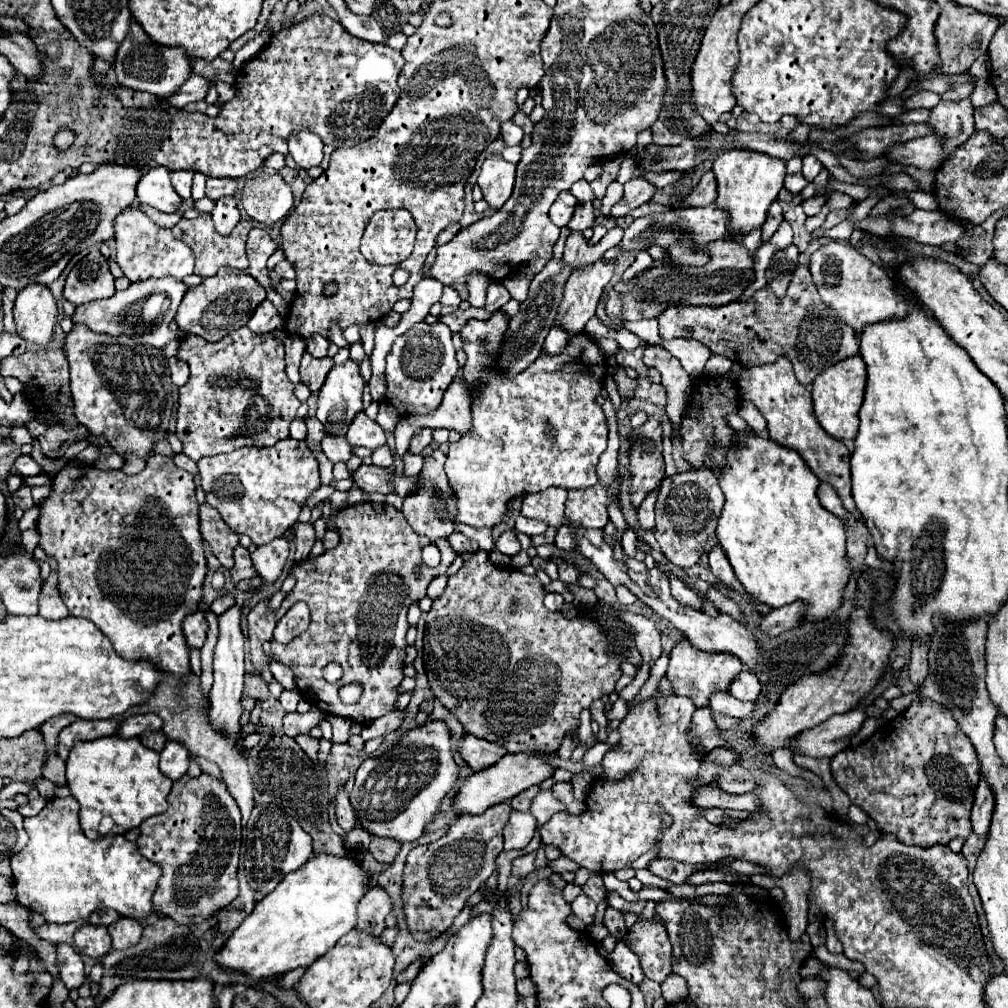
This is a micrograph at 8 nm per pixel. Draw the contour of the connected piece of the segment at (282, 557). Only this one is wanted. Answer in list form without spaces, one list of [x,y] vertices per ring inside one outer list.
[[[281,536],[259,546],[251,554],[251,560],[257,568],[257,574],[263,578],[263,582],[273,582],[275,578],[279,578],[287,562],[287,556],[289,556],[289,540]]]

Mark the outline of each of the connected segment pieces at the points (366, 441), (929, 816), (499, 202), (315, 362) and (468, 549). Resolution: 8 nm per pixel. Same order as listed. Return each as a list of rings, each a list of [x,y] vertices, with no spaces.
[[[363,410],[355,416],[347,430],[347,440],[351,446],[367,446],[377,448],[379,444],[385,444],[385,432],[383,428],[371,420]]]
[[[917,696],[905,712],[883,724],[869,740],[833,756],[831,772],[841,790],[877,822],[881,832],[897,834],[903,844],[933,846],[947,844],[957,836],[967,838],[971,834],[971,806],[979,782],[979,760],[973,760],[969,754],[975,754],[975,748],[959,730],[951,710],[929,698]]]
[[[491,156],[483,162],[477,184],[483,190],[487,204],[499,210],[511,196],[515,184],[515,166],[505,162],[501,156]]]
[[[309,352],[303,354],[303,360],[301,360],[301,368],[299,368],[299,374],[301,374],[301,382],[309,386],[309,390],[317,392],[323,382],[325,382],[325,376],[327,372],[333,368],[333,358],[325,356],[323,360],[311,356]]]
[[[453,532],[453,534],[449,536],[449,542],[451,542],[453,550],[457,550],[459,554],[475,554],[475,552],[479,550],[477,542],[469,540],[469,538],[467,538],[465,534],[461,534],[461,532]]]

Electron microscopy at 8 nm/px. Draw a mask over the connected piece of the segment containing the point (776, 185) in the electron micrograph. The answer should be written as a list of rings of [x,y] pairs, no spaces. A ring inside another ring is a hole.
[[[725,150],[713,162],[713,172],[717,178],[717,200],[715,204],[727,208],[729,214],[729,236],[727,240],[743,240],[743,236],[755,228],[761,228],[771,202],[777,198],[785,180],[785,162],[771,158],[767,154],[751,150]]]

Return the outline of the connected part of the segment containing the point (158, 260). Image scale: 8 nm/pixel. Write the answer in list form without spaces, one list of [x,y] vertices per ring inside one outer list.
[[[139,204],[127,206],[127,210],[115,216],[115,240],[117,240],[117,264],[131,282],[147,278],[173,276],[183,280],[193,274],[193,252],[187,244],[177,240],[169,228],[151,224],[151,218],[139,208]]]

